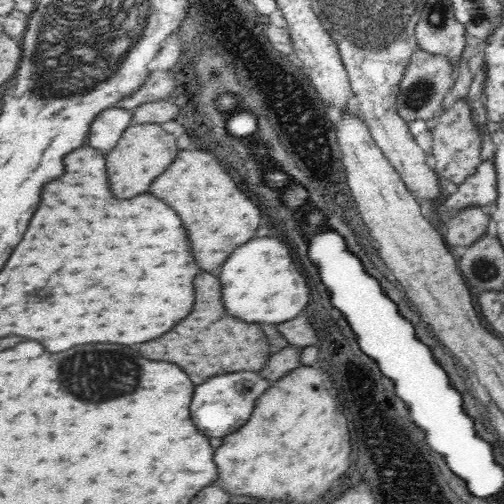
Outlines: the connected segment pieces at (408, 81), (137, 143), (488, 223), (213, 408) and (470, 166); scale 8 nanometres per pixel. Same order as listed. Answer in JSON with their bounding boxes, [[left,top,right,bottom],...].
[[396,49,454,124],[108,124,176,198],[445,207,493,250],[192,372,272,438],[432,101,482,185]]

